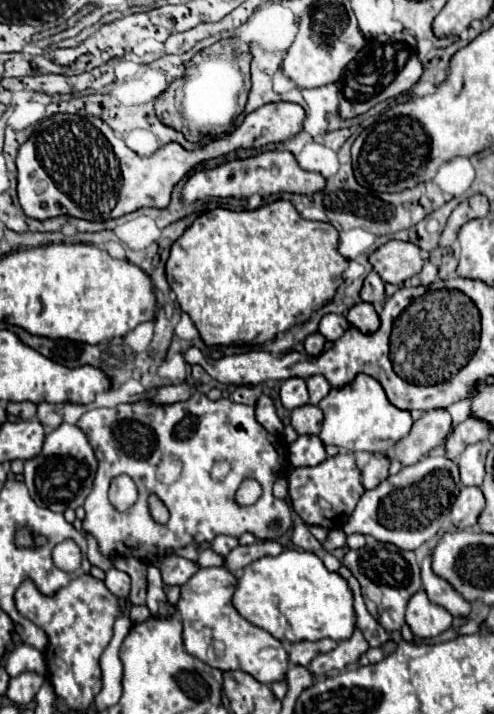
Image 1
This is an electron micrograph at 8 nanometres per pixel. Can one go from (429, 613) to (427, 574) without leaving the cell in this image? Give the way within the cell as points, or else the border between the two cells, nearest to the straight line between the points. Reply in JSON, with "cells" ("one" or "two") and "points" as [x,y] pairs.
{"cells":"two","points":[[423,589],[434,604],[439,604],[441,607],[446,608],[455,619]]}

